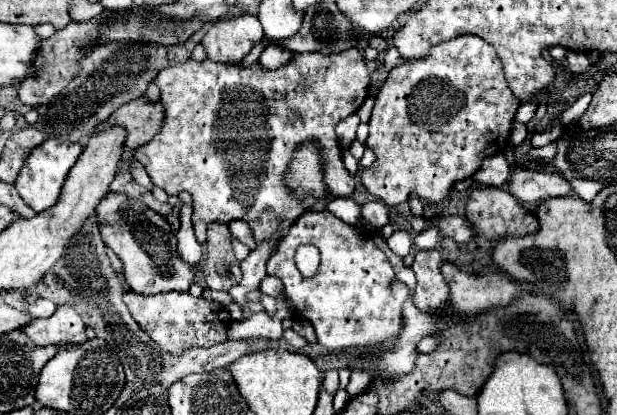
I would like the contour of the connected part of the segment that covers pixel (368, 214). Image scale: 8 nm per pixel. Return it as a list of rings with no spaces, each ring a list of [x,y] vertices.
[[[376,200],[361,206],[361,216],[376,230],[389,223],[389,211],[390,209],[384,203],[380,204]]]

